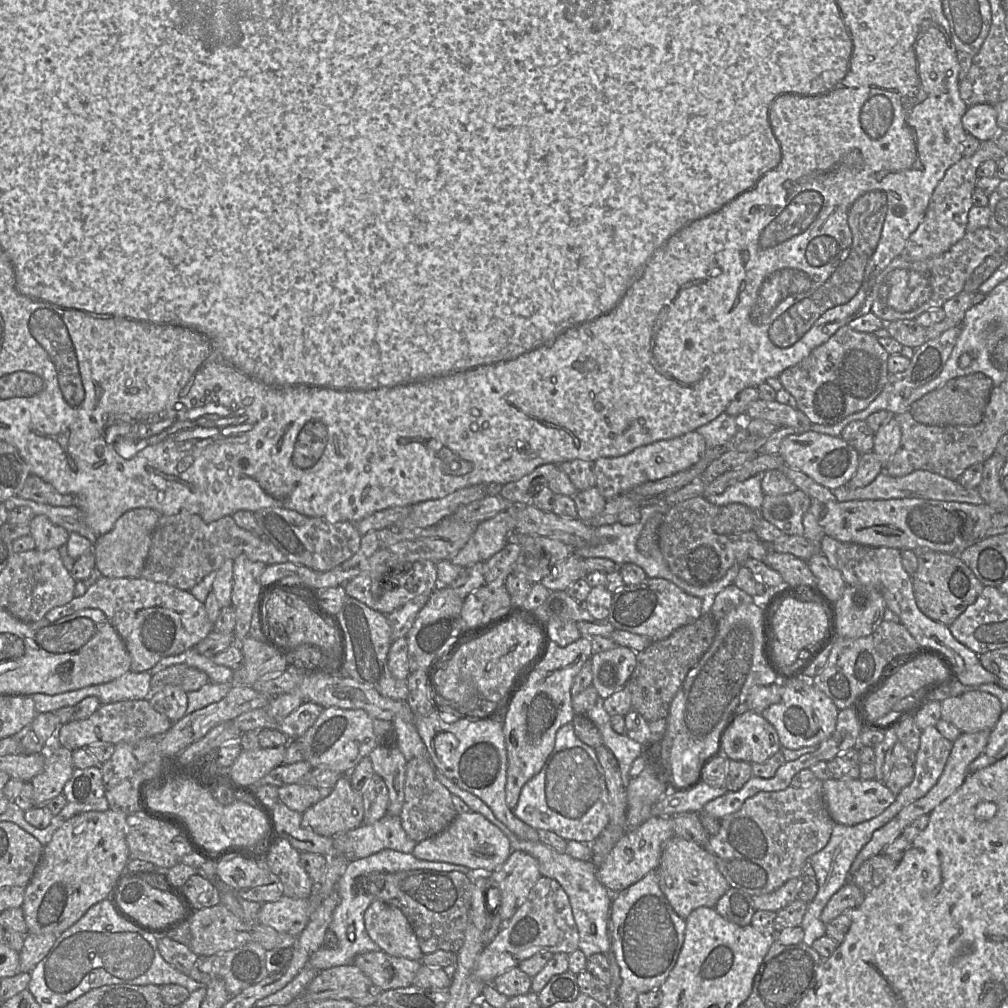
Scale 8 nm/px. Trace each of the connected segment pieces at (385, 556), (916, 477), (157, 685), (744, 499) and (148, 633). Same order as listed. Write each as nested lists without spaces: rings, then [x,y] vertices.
[[[462,508],[454,514],[442,519],[437,524],[415,530],[385,528],[375,530],[361,536],[358,552],[350,559],[329,571],[314,571],[308,567],[291,562],[267,565],[260,576],[261,585],[298,584],[311,591],[336,586],[344,586],[352,578],[362,575],[371,579],[371,593],[373,597],[382,595],[381,579],[393,566],[418,560],[430,560],[437,563],[451,560],[465,546],[475,532],[479,523],[462,520]]]
[[[917,470],[908,475],[893,477],[882,471],[869,485],[863,488],[851,489],[847,486],[831,490],[837,501],[851,500],[888,500],[903,498],[918,498],[925,500],[937,500],[945,502],[962,502],[974,505],[983,504],[984,501],[977,489],[966,488],[956,480],[951,480],[939,474],[924,470]]]
[[[176,664],[152,675],[150,694],[159,692],[166,685],[178,686],[185,692],[197,691],[209,682],[205,672],[186,664]]]
[[[754,475],[742,482],[728,487],[720,494],[704,496],[710,503],[719,507],[731,503],[744,504],[756,511],[760,511],[764,499],[761,487],[761,475]]]
[[[103,575],[88,587],[85,594],[51,609],[45,618],[56,621],[86,608],[99,609],[106,615],[130,655],[130,671],[136,673],[149,671],[162,658],[195,647],[214,630],[204,603],[187,590],[144,578],[109,578]]]

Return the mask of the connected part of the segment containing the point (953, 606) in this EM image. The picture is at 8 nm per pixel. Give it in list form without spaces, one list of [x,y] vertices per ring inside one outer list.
[[[933,550],[915,552],[918,555],[918,568],[912,580],[916,604],[927,617],[949,626],[977,600],[984,585],[958,554]]]

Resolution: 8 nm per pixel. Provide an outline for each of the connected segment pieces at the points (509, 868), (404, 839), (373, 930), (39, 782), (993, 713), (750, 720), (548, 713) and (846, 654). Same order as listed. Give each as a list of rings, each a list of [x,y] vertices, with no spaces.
[[[512,850],[505,863],[489,874],[489,879],[501,892],[499,916],[502,926],[525,902],[540,876],[538,861],[520,850]]]
[[[385,815],[382,819],[370,825],[362,823],[359,827],[335,834],[332,838],[333,854],[342,855],[348,861],[365,858],[384,849],[391,849],[403,853],[412,853],[417,844],[406,834],[401,825],[400,816],[390,815]]]
[[[375,899],[364,913],[369,937],[385,953],[422,961],[418,939],[405,915],[397,907]]]
[[[60,746],[45,748],[42,753],[45,758],[44,769],[31,780],[35,806],[45,806],[61,794],[74,771],[71,750]]]
[[[968,692],[941,701],[941,719],[956,726],[961,733],[992,730],[1002,714],[999,699],[987,692]]]
[[[750,709],[733,715],[721,736],[720,753],[731,760],[764,763],[780,750],[775,727]]]
[[[581,637],[565,647],[551,641],[544,659],[510,705],[503,724],[508,759],[505,794],[510,809],[516,807],[522,787],[542,769],[559,728],[571,723],[576,715],[572,707],[573,680],[592,655],[590,637]]]
[[[883,620],[869,636],[857,639],[838,637],[833,643],[825,668],[813,678],[813,683],[839,710],[849,708],[878,680],[894,659],[911,653],[918,645],[903,624]]]

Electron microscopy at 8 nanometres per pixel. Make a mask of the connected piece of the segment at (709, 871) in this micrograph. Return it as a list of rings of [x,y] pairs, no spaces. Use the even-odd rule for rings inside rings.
[[[677,836],[664,844],[655,872],[661,891],[674,911],[684,920],[699,907],[715,907],[730,888],[717,868],[714,857],[703,846]]]

